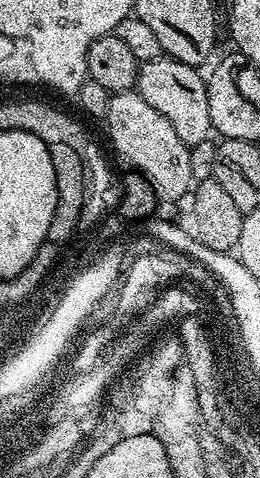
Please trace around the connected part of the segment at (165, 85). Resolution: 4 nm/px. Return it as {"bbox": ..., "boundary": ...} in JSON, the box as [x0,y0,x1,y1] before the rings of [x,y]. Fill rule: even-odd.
{"bbox":[135,54,214,146],"boundary":[[[161,54],[157,60],[145,60],[141,63],[140,73],[136,79],[135,91],[140,93],[162,118],[170,121],[178,138],[189,146],[209,139],[214,129],[210,122],[210,106],[208,105],[208,86],[203,75],[167,54]]]}

